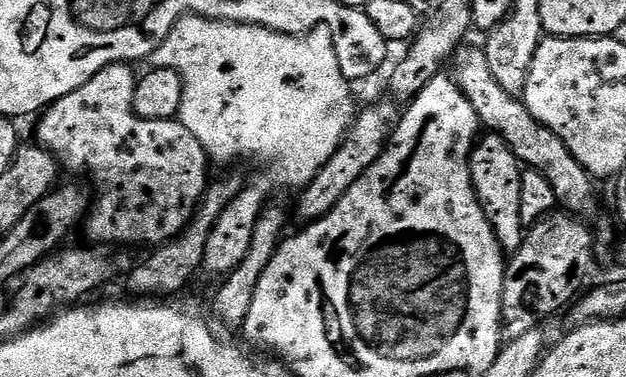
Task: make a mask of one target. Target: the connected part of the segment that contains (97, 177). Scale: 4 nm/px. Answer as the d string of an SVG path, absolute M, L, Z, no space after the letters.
M127 63L107 65L89 83L42 110L38 144L49 150L64 170L71 173L91 172L95 184L93 200L85 218L88 242L99 247L111 245L151 245L158 247L172 241L191 222L207 192L209 158L205 147L177 119L154 121L139 116L135 107L137 73Z

